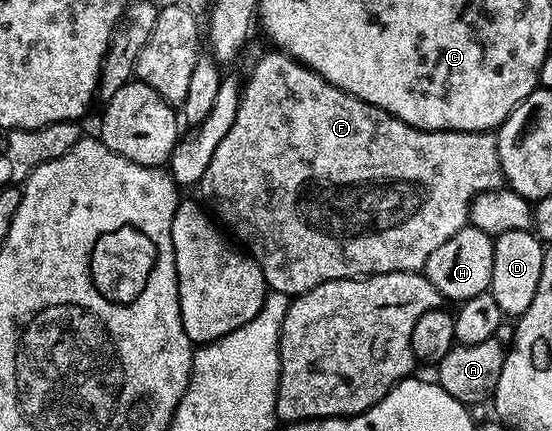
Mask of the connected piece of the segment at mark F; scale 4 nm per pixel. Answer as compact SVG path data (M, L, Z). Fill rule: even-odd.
M277 48L269 52L271 54L262 54L255 60L246 82L244 78L236 120L232 128L228 128L228 136L224 136L224 140L220 140L220 145L216 147L216 152L212 152L212 160L202 177L200 191L202 190L203 198L201 201L213 211L217 221L245 247L251 258L256 259L267 287L273 293L297 296L332 280L368 278L371 274L392 272L412 274L421 271L428 256L432 256L432 252L436 252L436 248L440 248L444 240L452 240L452 236L456 236L460 228L468 225L471 200L477 194L497 190L503 185L498 139L493 133L485 130L480 132L418 130L415 126L404 124L404 120L336 88L331 82L324 80L324 76L291 58L289 54L283 54Z

